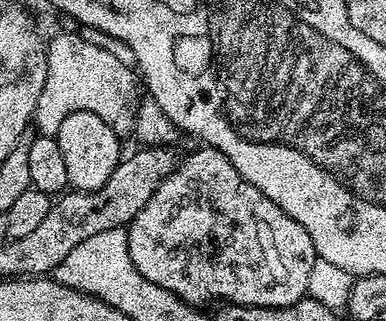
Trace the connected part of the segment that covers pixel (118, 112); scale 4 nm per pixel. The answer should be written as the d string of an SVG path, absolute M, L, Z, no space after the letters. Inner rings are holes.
M79 32L60 33L47 42L46 83L42 95L38 95L34 114L34 129L39 136L55 137L62 119L74 111L90 111L102 119L118 135L133 132L138 121L138 112L132 104L136 101L138 77L133 67L118 63L114 55L94 47Z

